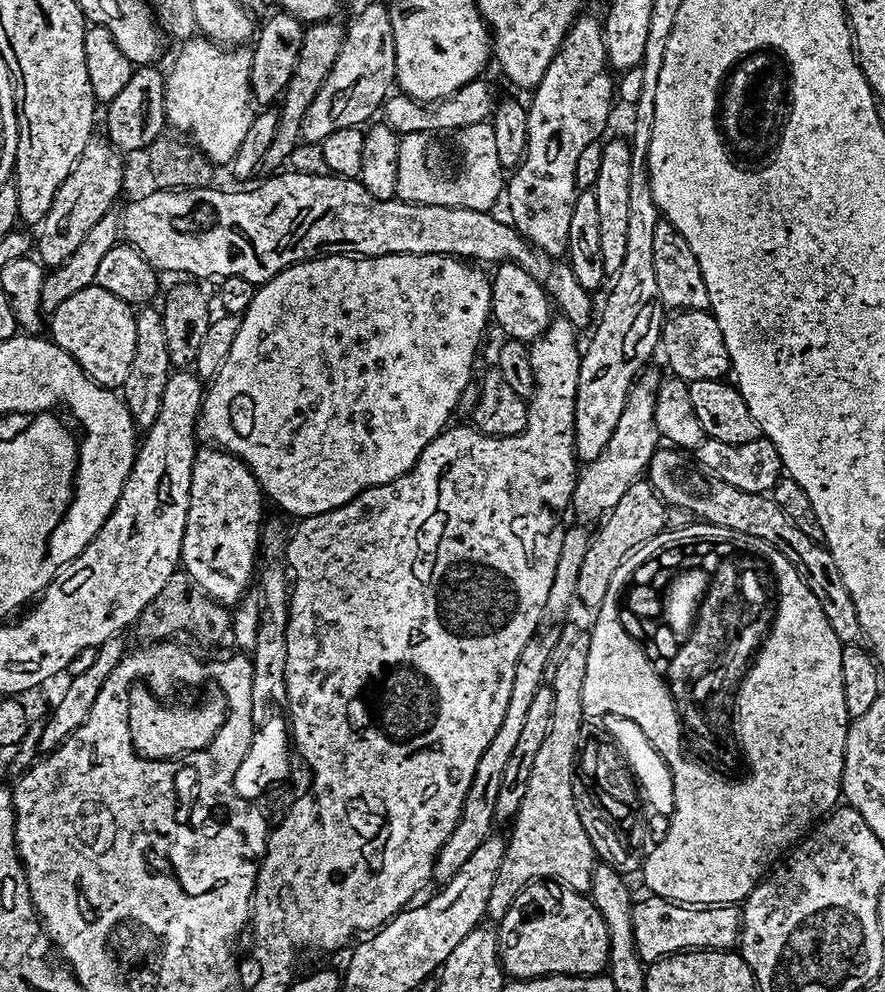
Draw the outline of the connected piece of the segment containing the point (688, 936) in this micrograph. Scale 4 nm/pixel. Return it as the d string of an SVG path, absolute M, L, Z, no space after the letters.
M645 895L645 900L637 899L632 906L632 930L636 952L645 962L663 960L666 956L675 956L677 952L693 950L732 950L737 947L740 934L741 909L731 904L713 904L711 906L693 906L677 904L674 900L663 900L660 896Z

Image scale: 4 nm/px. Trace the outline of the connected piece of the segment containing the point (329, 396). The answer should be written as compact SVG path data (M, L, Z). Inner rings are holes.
M347 254L339 256L322 256L314 260L304 260L300 264L292 264L288 268L283 268L277 276L272 280L268 280L265 284L256 288L254 298L250 302L250 306L239 317L240 329L234 338L234 346L230 346L230 354L226 354L226 362L222 362L220 369L216 371L216 375L212 377L207 385L204 393L204 402L200 410L200 419L198 421L198 436L201 441L211 442L217 449L223 449L230 452L248 467L260 485L263 495L273 500L278 507L284 512L293 512L296 518L306 516L317 516L323 512L334 510L338 506L342 506L346 502L350 502L357 496L359 492L365 492L367 488L373 488L379 484L390 482L394 478L398 478L403 472L409 472L416 465L416 459L420 456L420 451L431 442L434 437L445 431L448 419L452 416L452 411L457 411L460 403L460 395L463 394L465 388L469 387L472 376L472 363L476 360L476 347L480 344L480 335L484 332L484 327L490 324L490 313L492 311L492 286L489 277L484 277L482 273L475 272L475 267L469 266L467 263L461 262L454 256L439 256L438 254L426 254L425 256L415 256L414 254L390 254L389 256L366 256L357 258ZM240 360L264 360L264 388L260 388L260 384L256 381L256 372L252 368L248 368L244 372L244 364Z

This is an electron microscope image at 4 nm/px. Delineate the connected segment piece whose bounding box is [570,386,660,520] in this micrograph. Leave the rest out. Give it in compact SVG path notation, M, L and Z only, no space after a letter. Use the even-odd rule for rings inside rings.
M634 386L618 418L610 441L598 458L594 459L581 471L573 488L570 506L582 518L599 519L618 504L631 484L647 469L657 446L660 435L653 422L653 410L656 405L655 391L650 387Z

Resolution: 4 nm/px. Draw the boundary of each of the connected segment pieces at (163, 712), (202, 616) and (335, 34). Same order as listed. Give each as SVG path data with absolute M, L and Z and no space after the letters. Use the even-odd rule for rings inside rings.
M134 684L128 692L131 742L143 759L177 759L203 751L211 745L225 722L227 704L219 690L212 690L201 704L192 704L189 708L180 706L177 710L168 710L163 704L145 685Z
M184 570L176 571L166 586L154 594L154 598L136 619L134 631L140 642L172 640L183 637L183 632L193 636L198 643L209 644L212 648L231 649L236 642L236 636L232 633L232 612L209 597Z
M321 22L304 29L304 41L300 47L300 57L288 87L284 90L282 103L278 108L278 123L274 134L274 142L270 142L270 150L266 150L264 155L264 164L267 167L272 167L272 170L283 169L285 167L284 159L295 150L296 140L299 141L301 139L300 127L302 126L302 118L306 114L310 102L314 102L322 82L330 74L330 70L340 53L340 47L344 45L345 25L336 23Z

